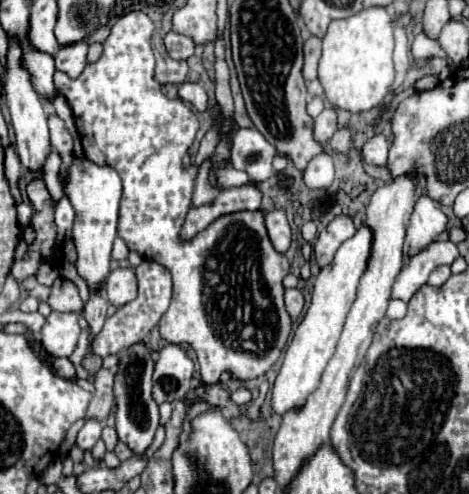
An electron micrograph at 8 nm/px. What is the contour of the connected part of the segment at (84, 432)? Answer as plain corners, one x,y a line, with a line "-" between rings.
88,419
84,423
84,427
80,429
78,433
78,439
76,443
86,451
86,449
92,449
94,443
100,439
100,433
102,433
102,423
98,419

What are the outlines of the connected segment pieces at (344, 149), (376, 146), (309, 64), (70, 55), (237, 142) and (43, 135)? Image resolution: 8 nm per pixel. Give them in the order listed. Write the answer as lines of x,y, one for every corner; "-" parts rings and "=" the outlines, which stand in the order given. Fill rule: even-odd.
348,129
336,131
334,137
330,139
330,147
332,147
332,151
336,151
336,153
348,153
350,143
352,143
352,135
350,135
=
374,135
372,139
368,139
362,147
362,159
370,165
386,165
388,159
388,141
384,135
=
310,37
308,41
304,41
304,67
302,67
302,75
306,81
314,81
316,79
316,69
318,69
318,59
320,59
320,39
318,37
=
86,41
76,43
76,47
62,47
54,57
56,69
64,71
68,77
78,77
86,67
86,51
88,51
=
254,127
238,129
230,145
232,167
246,171
252,183
260,183
274,173
272,169
274,155
276,147
270,141
266,141
264,135
=
18,37
8,39
8,53
6,53
6,79
4,79
4,91
6,91
6,105
10,109
12,127
16,133
16,151
24,167
30,171
40,171
46,157
50,155
50,135
46,125
46,111
42,109
42,99
36,93
32,85
32,75
24,69
24,51
18,41

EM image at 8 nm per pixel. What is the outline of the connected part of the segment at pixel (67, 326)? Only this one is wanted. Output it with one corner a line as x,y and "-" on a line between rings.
52,311
40,331
40,343
52,357
70,357
80,337
76,313

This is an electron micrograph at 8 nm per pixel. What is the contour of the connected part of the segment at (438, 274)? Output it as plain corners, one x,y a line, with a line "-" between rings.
442,265
442,267
436,267
434,271
432,271
432,275
430,275
430,279
428,279
428,285
434,285
434,287
440,287
440,285
444,285
446,281
448,281
448,277
452,275
452,271
450,271
450,267
448,265

